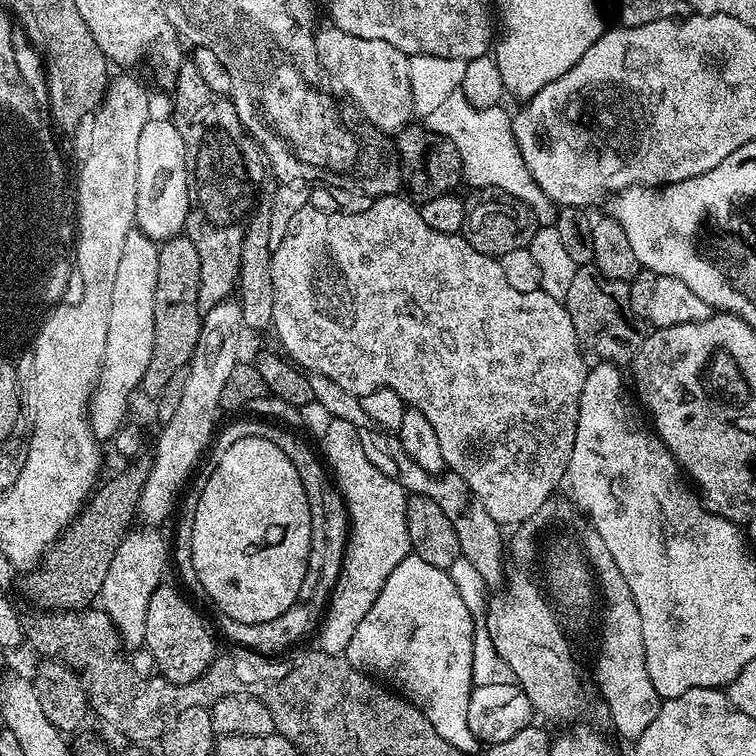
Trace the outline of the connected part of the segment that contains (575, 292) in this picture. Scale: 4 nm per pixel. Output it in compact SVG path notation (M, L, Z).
M594 266L577 267L574 282L570 285L570 291L566 293L566 298L562 303L570 314L570 322L574 322L574 334L580 353L584 355L585 364L628 366L635 361L646 332L645 329L640 329L641 321L634 314L634 310L630 310L630 290L625 281L606 278Z

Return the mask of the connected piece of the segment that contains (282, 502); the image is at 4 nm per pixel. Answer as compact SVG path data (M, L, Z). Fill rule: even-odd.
M247 436L234 442L234 446L230 446L230 450L226 450L226 454L222 454L222 458L211 466L212 473L209 474L200 497L195 497L194 500L196 509L194 510L193 562L198 581L204 587L203 595L216 603L217 613L220 616L234 618L234 622L239 624L270 622L270 618L278 618L278 614L286 614L286 610L294 606L294 602L298 599L298 590L302 590L302 582L306 575L307 554L310 551L310 506L306 498L306 490L302 486L302 478L298 478L298 470L294 470L294 462L290 462L290 458L286 458L286 454L282 454L282 450L274 446L274 442L257 436Z

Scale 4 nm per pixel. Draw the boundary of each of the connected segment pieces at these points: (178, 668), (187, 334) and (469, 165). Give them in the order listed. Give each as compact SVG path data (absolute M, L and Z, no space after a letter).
M162 582L150 594L150 606L146 606L146 638L144 648L156 663L155 671L172 683L188 683L198 679L218 655L218 648L212 641L212 632L196 613L189 597L179 588Z
M186 235L171 236L159 245L158 254L158 286L154 290L154 354L150 354L150 366L146 366L146 374L142 378L140 388L151 398L159 397L160 392L170 382L173 374L185 371L194 354L194 346L198 346L202 309L198 306L198 282L200 267L198 266L198 249Z
M429 124L426 127L443 140L454 142L454 150L458 150L464 167L463 179L467 183L469 180L473 189L500 188L506 194L514 194L514 198L531 206L537 225L555 225L557 205L532 181L512 134L512 124Z

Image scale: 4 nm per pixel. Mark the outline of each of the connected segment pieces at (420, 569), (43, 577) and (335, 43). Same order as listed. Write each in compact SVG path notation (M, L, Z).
M409 554L394 566L394 574L386 578L382 594L378 594L374 606L370 606L358 630L354 630L346 653L354 667L383 678L397 693L411 700L436 733L465 754L482 748L481 741L468 725L468 707L474 687L472 636L478 625L472 618L474 612L458 594L458 586L454 586L451 575Z
M137 455L131 462L125 463L128 465L117 476L110 477L108 481L105 479L93 491L76 519L48 549L42 566L25 575L28 577L21 582L20 588L26 599L33 600L32 604L37 609L86 608L99 597L102 582L106 582L106 570L110 570L110 561L114 558L114 550L118 550L124 541L140 510L142 486L146 486L152 465L152 456L144 455Z
M325 26L320 33L317 31L314 39L318 58L328 72L329 81L333 85L337 84L356 103L357 110L364 115L363 119L367 123L375 126L379 132L389 134L401 132L407 124L413 123L413 93L410 84L411 62L408 55L402 50L390 46L390 42L378 42L374 38L354 38L354 34L346 34L331 26Z

